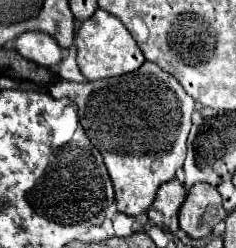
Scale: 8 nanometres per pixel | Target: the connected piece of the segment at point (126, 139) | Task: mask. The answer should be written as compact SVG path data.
M146 61L138 71L114 77L114 79L100 79L100 81L56 81L48 85L48 93L58 97L68 97L78 105L78 117L92 139L92 145L102 153L106 169L112 177L114 191L116 191L116 205L118 211L136 217L146 213L152 205L156 191L162 183L172 181L176 171L182 167L186 157L186 137L190 131L190 117L194 113L194 99L184 91L184 87L166 71L162 71L156 63Z

